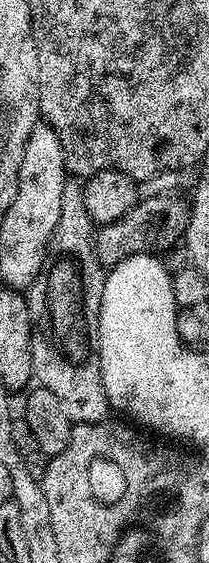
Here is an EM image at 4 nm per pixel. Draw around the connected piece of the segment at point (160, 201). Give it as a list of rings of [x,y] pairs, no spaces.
[[[174,192],[162,193],[155,198],[142,198],[138,205],[133,206],[120,220],[107,226],[98,226],[94,235],[94,251],[102,261],[103,267],[115,266],[120,260],[137,254],[148,254],[158,250],[169,251],[183,241],[190,207],[187,199],[177,198]]]

